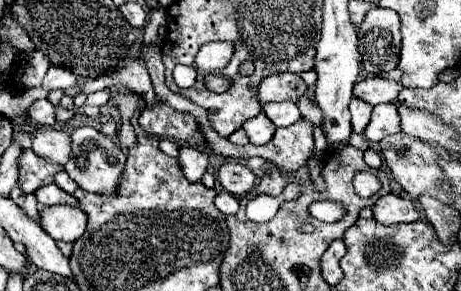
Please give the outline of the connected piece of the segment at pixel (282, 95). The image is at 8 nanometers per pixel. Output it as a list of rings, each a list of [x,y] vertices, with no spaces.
[[[275,73],[259,85],[259,103],[269,101],[299,101],[307,93],[307,85],[297,73]]]

